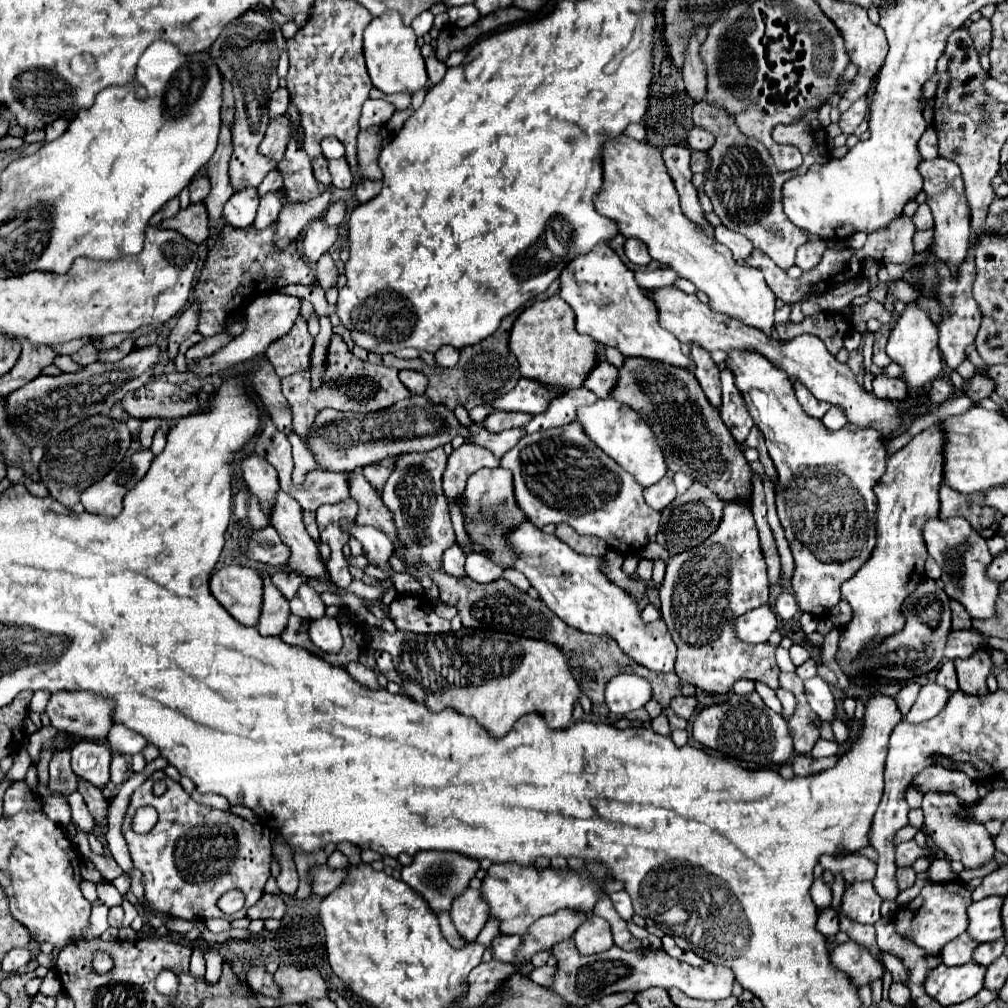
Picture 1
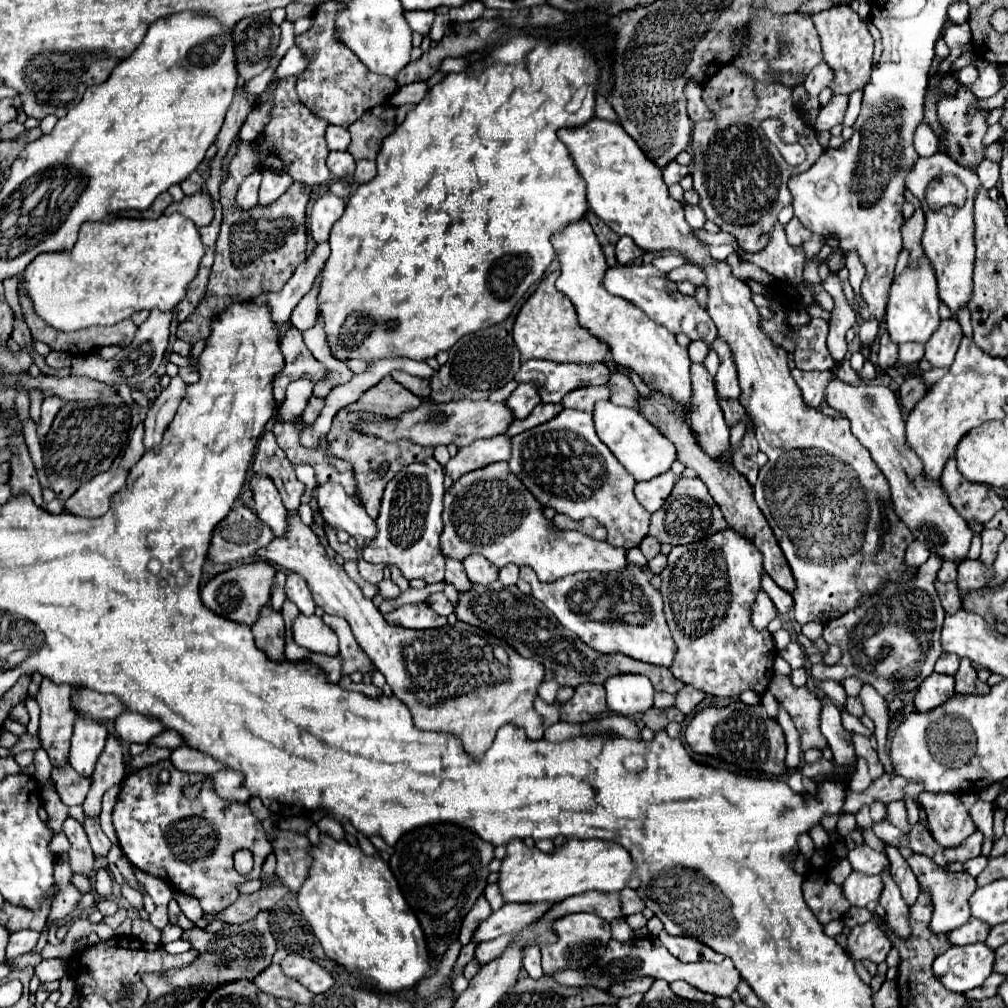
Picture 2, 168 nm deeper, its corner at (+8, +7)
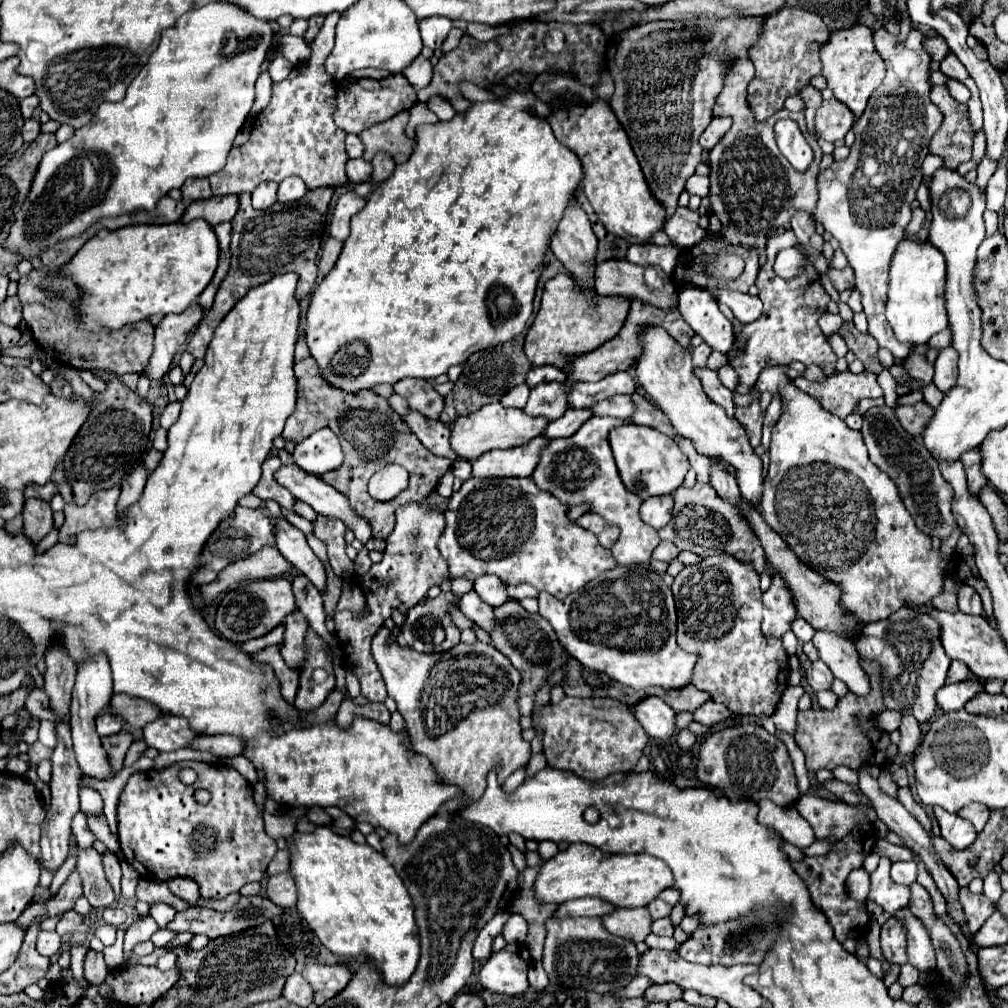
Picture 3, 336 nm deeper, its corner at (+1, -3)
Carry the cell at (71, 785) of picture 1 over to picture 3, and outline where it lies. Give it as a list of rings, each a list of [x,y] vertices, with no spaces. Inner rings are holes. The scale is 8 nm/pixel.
[[[78,812],[76,816],[74,816],[74,822],[72,822],[72,832],[74,832],[74,836],[76,836],[76,842],[78,842],[78,846],[80,848],[92,848],[92,844],[94,844],[94,840],[96,840],[96,836],[90,832],[90,828],[88,828],[88,824],[86,824],[86,816],[82,814],[82,812]]]

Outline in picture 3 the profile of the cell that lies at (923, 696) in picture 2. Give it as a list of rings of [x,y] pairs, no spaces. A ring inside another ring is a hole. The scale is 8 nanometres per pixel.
[[[964,680],[958,684],[946,684],[938,696],[940,710],[942,712],[960,710],[960,708],[964,708],[964,704],[968,700],[972,700],[980,692],[984,692],[984,684],[978,680]]]

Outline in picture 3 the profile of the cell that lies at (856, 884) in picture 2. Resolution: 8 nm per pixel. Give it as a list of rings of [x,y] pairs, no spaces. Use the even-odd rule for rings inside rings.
[[[882,856],[879,865],[872,872],[872,892],[870,900],[880,904],[888,914],[894,914],[900,908],[906,908],[910,902],[910,888],[896,884],[890,878],[890,866],[892,863],[889,858]]]

